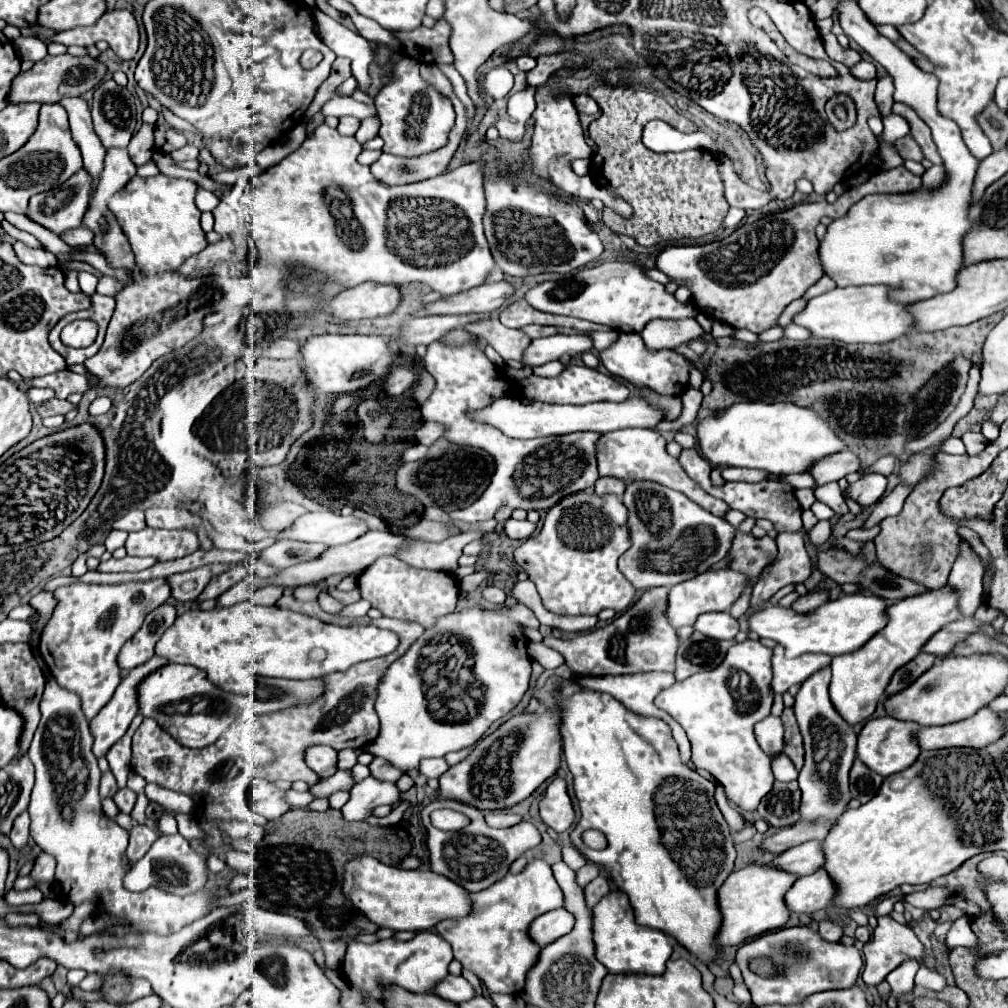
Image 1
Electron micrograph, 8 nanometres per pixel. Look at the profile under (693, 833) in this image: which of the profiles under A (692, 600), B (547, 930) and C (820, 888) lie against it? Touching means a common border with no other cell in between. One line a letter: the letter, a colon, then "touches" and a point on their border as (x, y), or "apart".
A: apart
B: apart
C: apart

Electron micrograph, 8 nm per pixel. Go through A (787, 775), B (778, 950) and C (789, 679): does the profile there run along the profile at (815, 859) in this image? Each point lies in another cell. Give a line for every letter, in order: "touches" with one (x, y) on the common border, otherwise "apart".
A: apart
B: apart
C: apart

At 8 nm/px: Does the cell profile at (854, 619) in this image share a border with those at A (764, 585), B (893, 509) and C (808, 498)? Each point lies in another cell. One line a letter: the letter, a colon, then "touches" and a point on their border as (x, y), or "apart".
A: touches (763, 607)
B: apart
C: apart

